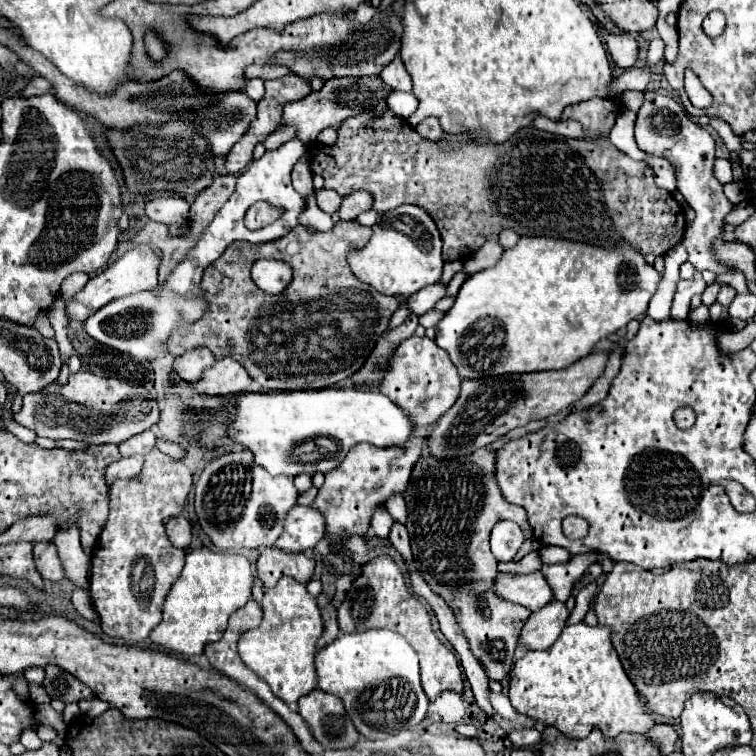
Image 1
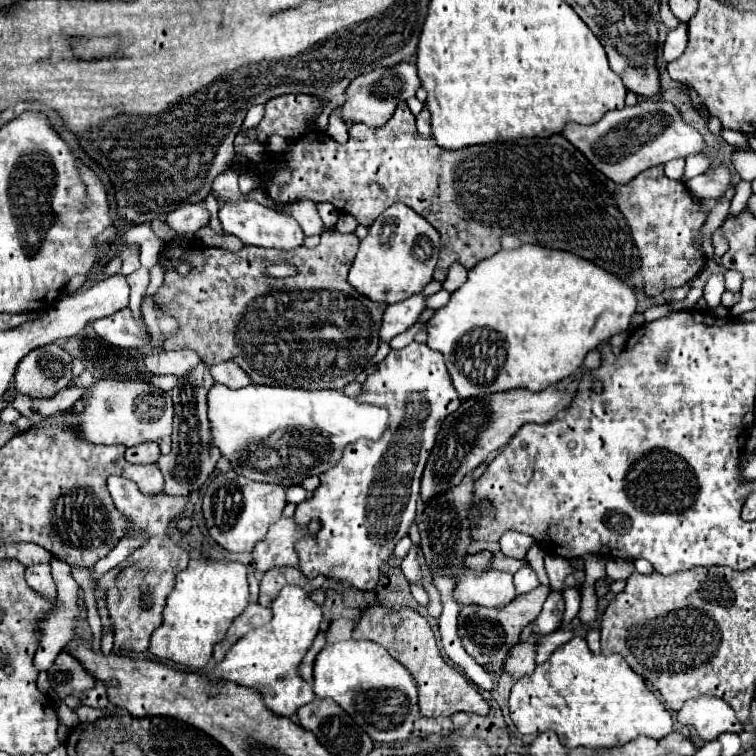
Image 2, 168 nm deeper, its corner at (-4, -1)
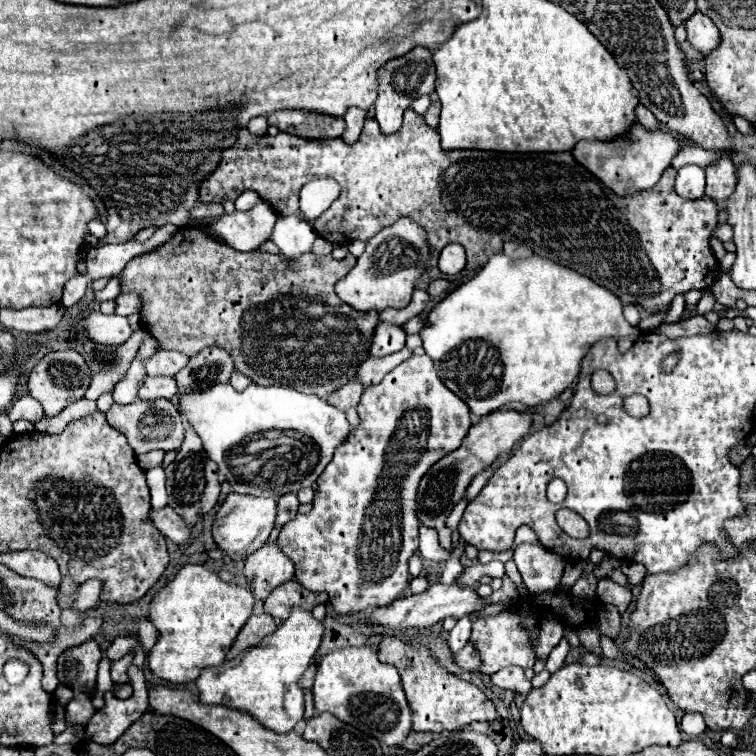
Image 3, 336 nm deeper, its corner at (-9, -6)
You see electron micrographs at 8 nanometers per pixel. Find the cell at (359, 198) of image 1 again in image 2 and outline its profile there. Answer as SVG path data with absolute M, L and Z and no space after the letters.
M345 213L345 215L341 215L339 221L337 221L337 231L341 231L341 233L351 233L351 231L355 231L357 225L359 225L357 219L355 219L353 215Z

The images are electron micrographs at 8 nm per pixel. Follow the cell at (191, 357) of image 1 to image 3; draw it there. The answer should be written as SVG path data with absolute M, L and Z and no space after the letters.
M158 348L156 354L152 354L144 362L144 370L148 376L176 376L186 362L188 362L188 356L182 352Z

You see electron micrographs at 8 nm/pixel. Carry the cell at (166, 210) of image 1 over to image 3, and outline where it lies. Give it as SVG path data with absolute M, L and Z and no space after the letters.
M262 200L248 212L234 212L220 216L214 224L200 226L210 236L222 238L228 246L240 252L250 252L260 248L270 236L278 216Z

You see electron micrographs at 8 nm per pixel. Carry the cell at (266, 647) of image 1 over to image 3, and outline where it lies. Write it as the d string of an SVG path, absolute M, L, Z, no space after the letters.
M292 608L292 614L286 622L278 626L278 630L266 638L256 648L242 652L236 660L226 662L222 666L204 668L196 680L198 696L202 704L224 704L234 710L244 710L252 718L260 720L262 726L272 732L286 734L304 714L304 694L298 686L300 676L310 666L320 640L324 626L312 616L312 612L304 612L302 608Z

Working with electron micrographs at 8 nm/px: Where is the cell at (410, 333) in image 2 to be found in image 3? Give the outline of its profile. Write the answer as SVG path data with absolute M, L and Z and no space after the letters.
M402 348L400 352L394 352L392 356L386 356L386 358L366 358L362 362L362 366L358 366L358 372L356 372L354 380L362 382L364 388L374 386L374 384L382 382L382 378L390 370L394 370L398 364L402 364L410 356L412 356L412 350L410 348Z

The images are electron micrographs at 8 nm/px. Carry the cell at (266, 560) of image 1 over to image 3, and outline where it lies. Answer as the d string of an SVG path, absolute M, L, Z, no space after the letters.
M290 580L288 584L280 584L280 588L272 590L268 600L264 602L264 612L278 620L286 620L294 606L310 612L314 606L326 604L326 602L328 602L326 592L314 594L314 592L308 592L300 582Z

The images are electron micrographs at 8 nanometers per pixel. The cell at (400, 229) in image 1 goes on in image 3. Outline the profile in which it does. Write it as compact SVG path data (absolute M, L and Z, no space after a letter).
M400 218L396 224L380 230L366 242L366 250L358 258L356 266L336 284L336 294L358 312L404 308L410 302L416 278L424 272L422 266L426 266L428 256L430 248L426 242L426 232L414 220Z

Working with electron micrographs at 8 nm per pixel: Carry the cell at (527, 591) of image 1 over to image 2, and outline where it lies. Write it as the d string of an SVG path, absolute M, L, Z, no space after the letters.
M467 569L467 573L463 573L463 579L459 579L459 583L455 585L453 595L455 595L457 603L481 603L483 607L501 607L501 605L507 605L513 599L517 599L513 575L507 573L507 571L483 571L483 573L477 573L473 569Z

